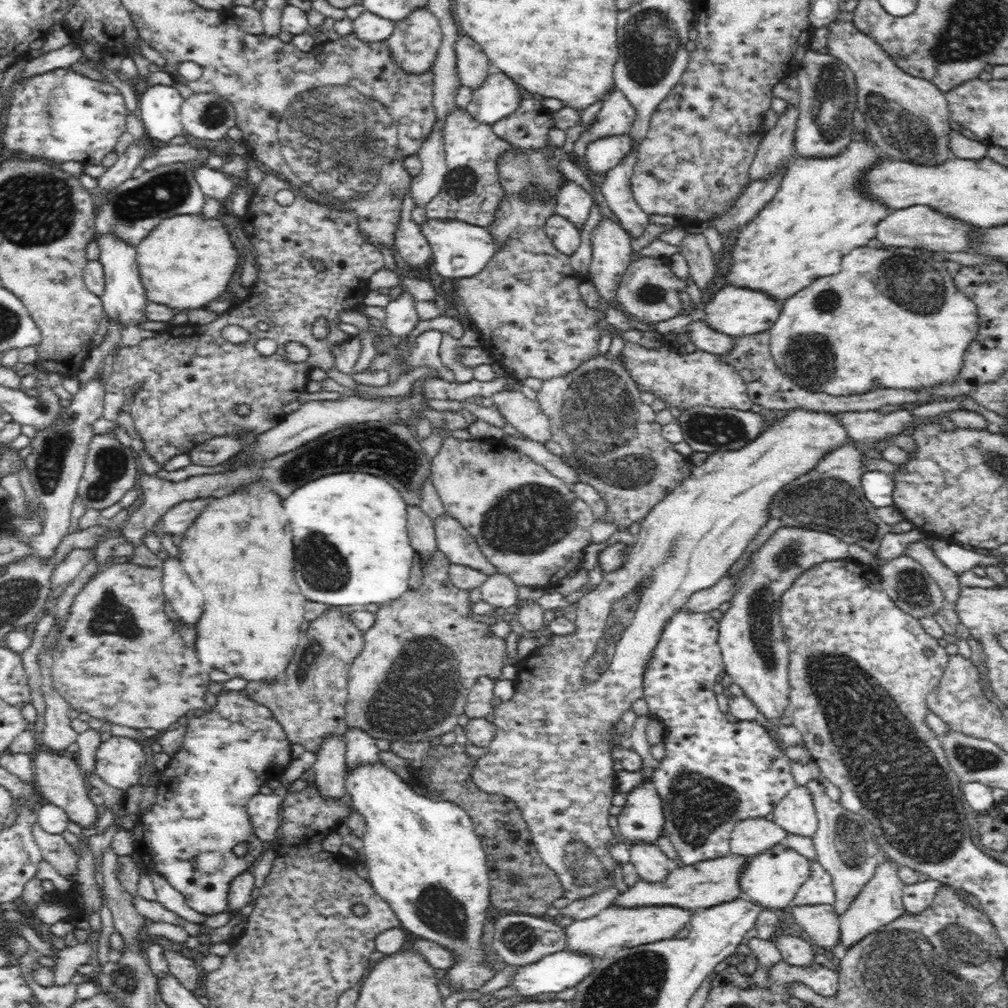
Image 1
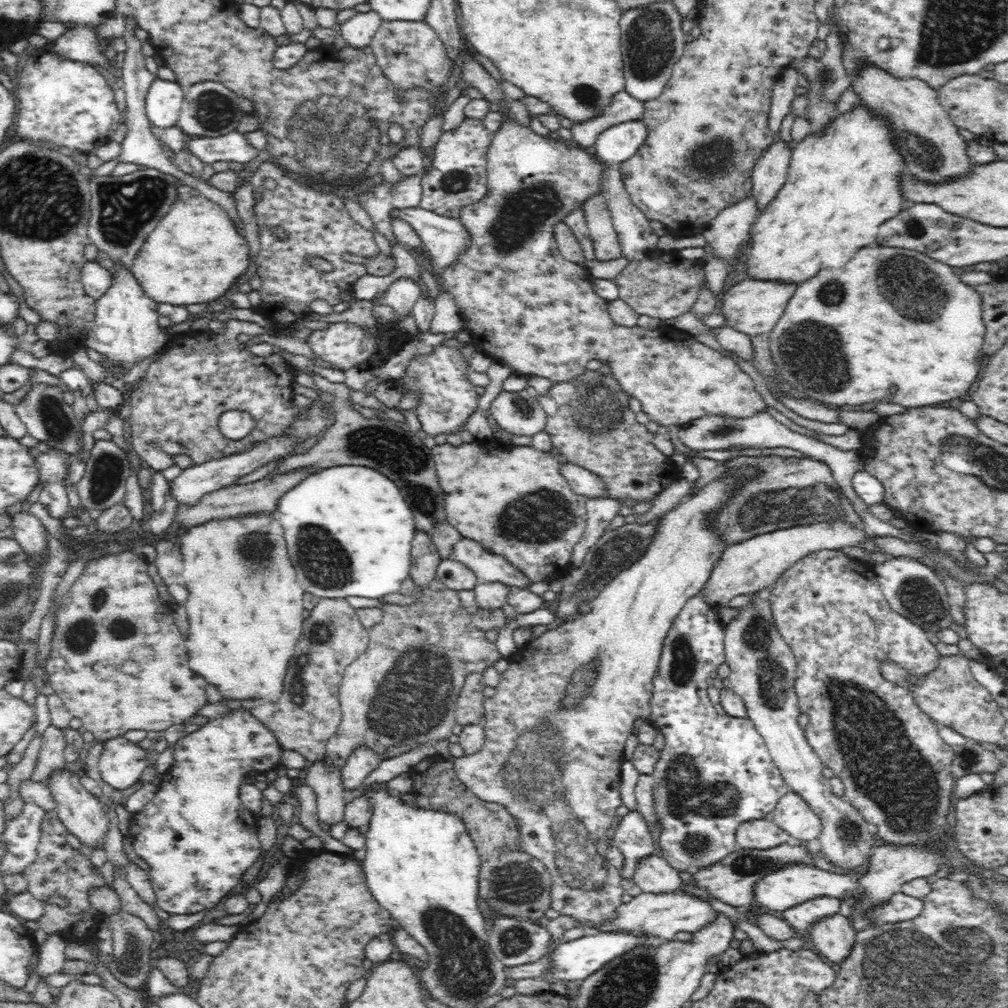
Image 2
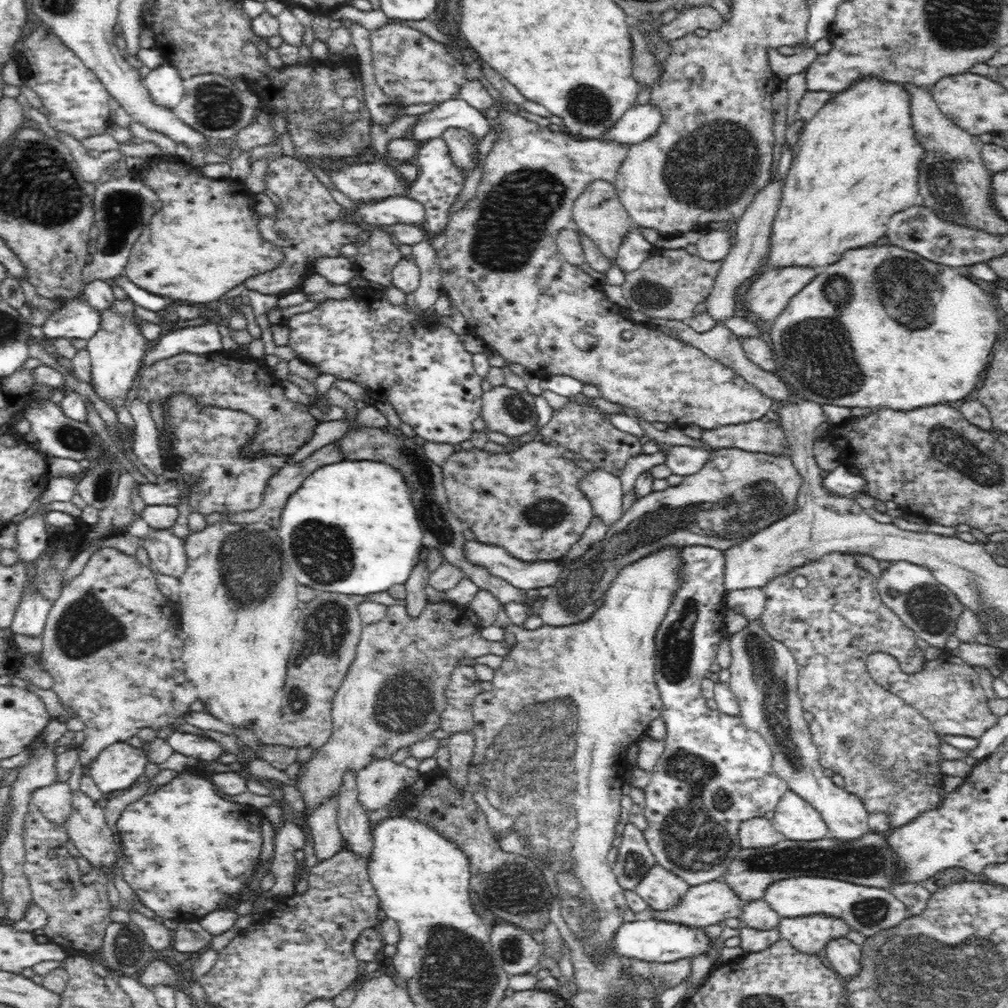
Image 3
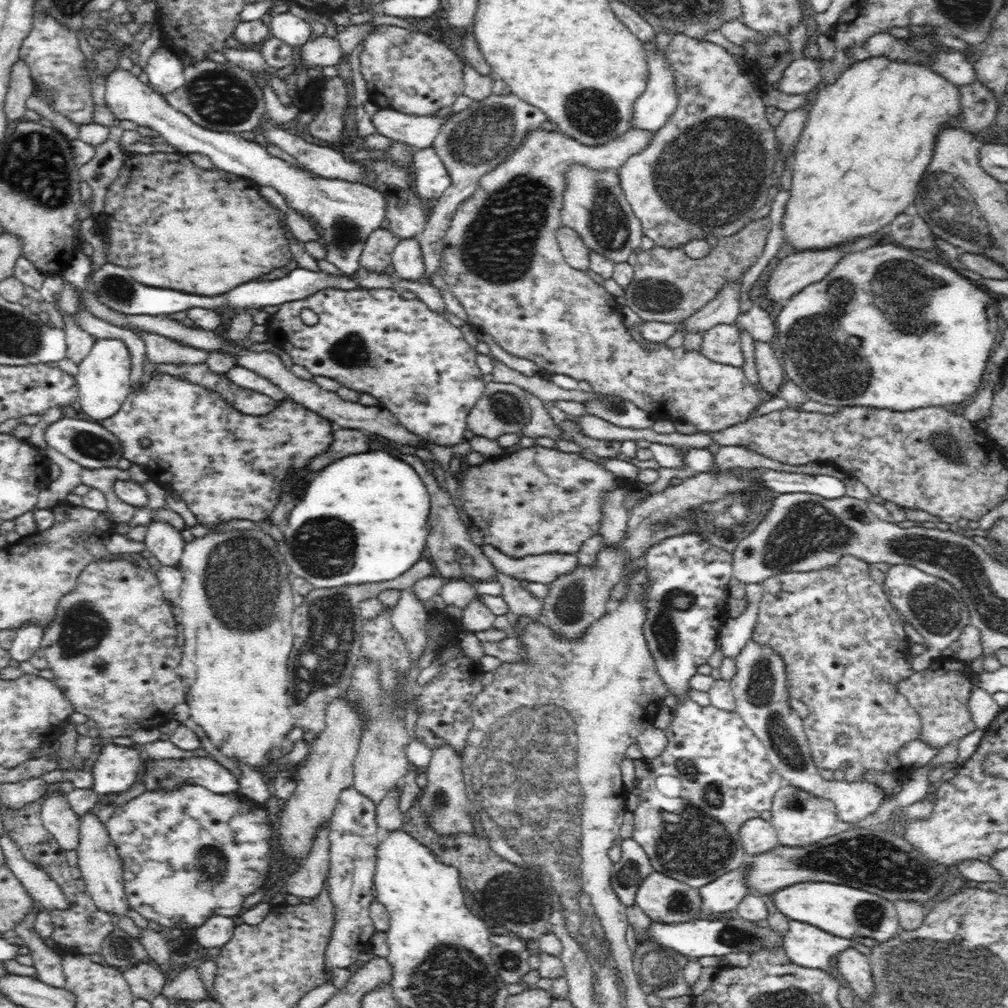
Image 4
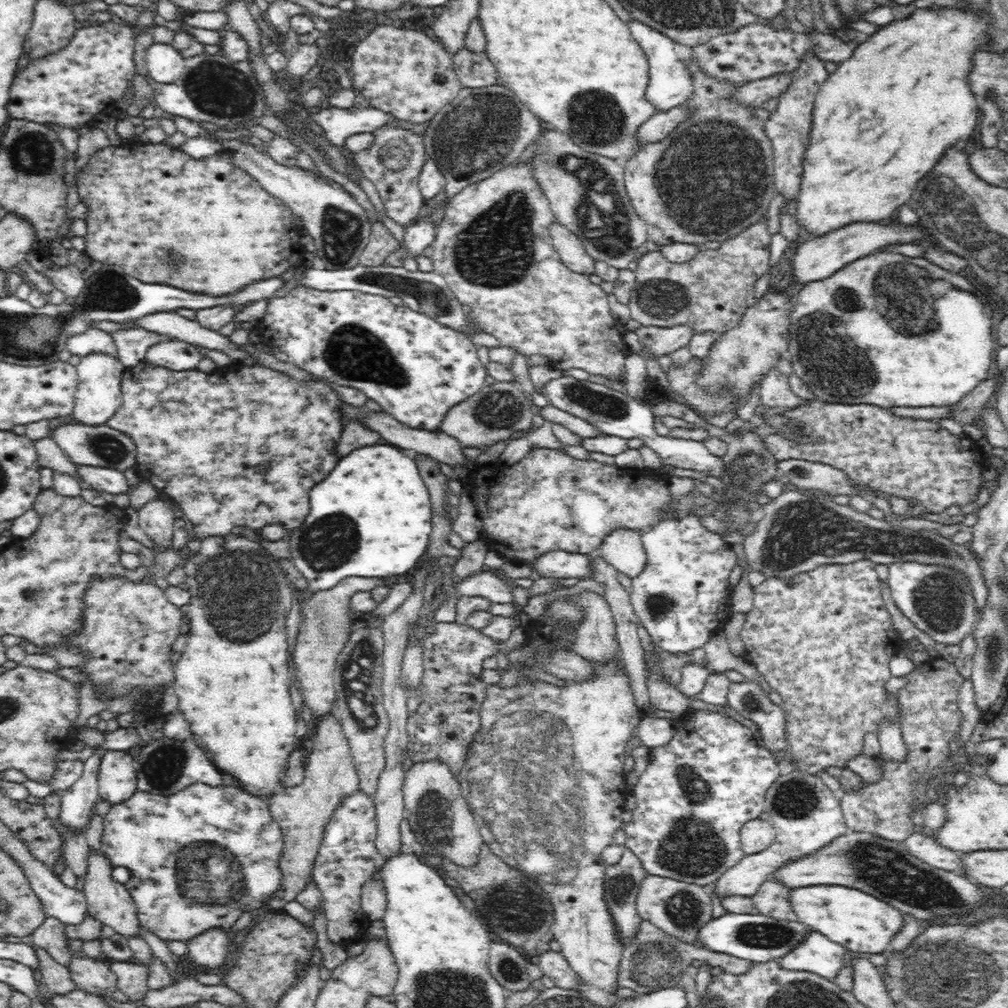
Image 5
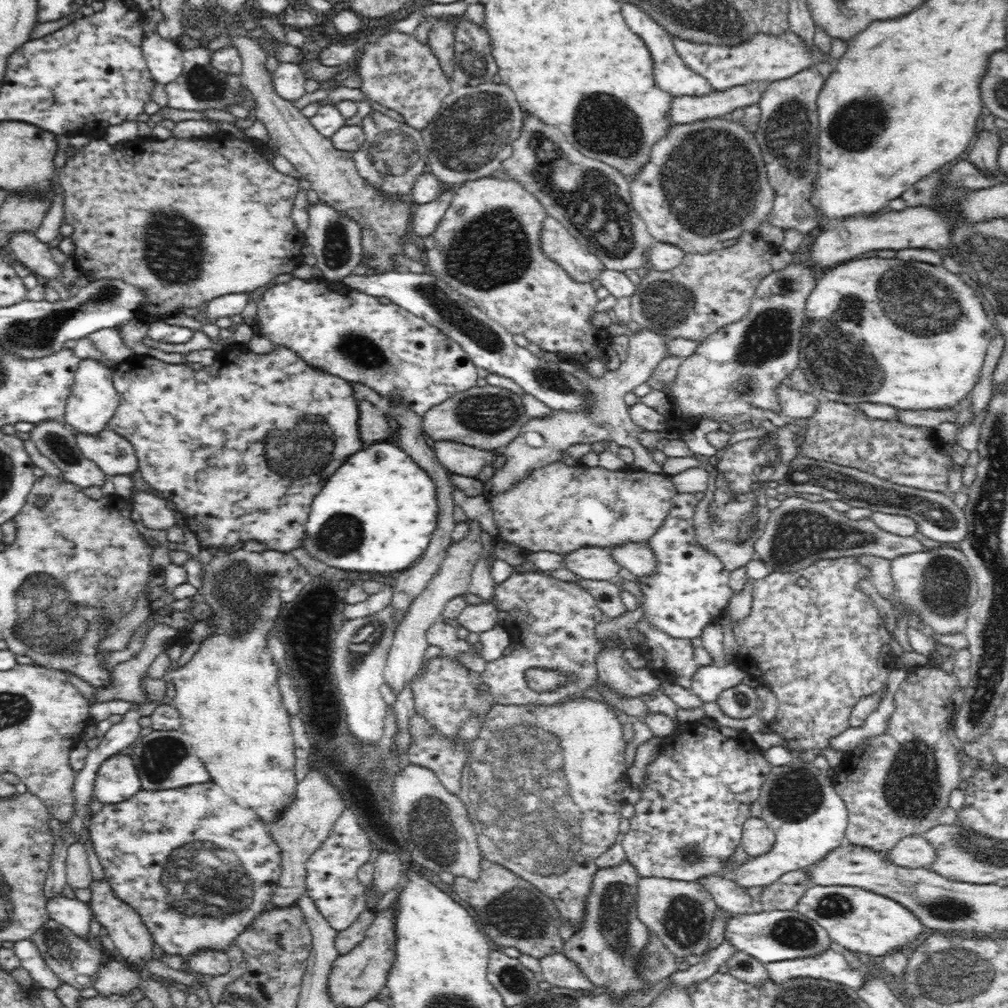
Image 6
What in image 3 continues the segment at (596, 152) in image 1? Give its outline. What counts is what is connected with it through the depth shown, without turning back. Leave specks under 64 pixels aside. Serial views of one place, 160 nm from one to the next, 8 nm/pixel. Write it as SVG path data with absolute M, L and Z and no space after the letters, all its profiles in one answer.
M650 103L633 106L599 139L634 146L651 138L658 131L662 120L658 106Z

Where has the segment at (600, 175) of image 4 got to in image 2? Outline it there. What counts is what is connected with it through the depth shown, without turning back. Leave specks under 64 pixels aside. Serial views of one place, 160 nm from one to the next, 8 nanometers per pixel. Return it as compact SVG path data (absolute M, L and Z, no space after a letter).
M600 192L583 202L584 219L594 247L594 258L599 261L617 259L622 256L612 216L606 199Z

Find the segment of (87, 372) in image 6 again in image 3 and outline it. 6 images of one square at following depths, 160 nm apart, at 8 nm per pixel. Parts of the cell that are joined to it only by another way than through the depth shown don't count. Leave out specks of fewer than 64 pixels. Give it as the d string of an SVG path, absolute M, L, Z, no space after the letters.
M126 298L121 301L115 299L108 310L100 311L100 330L88 339L86 349L90 353L91 385L94 392L114 409L118 422L125 424L129 430L134 430L136 423L130 408L126 407L126 396L130 386L134 384L134 378L139 374L146 347L151 345L139 330L139 322L144 320L134 315L135 308L138 308L135 302Z

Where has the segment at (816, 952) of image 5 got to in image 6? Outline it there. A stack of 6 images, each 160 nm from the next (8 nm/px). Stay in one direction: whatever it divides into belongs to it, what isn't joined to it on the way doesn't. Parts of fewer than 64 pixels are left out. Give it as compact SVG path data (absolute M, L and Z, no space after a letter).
M833 945L828 950L804 956L802 958L792 958L790 960L779 960L778 962L764 963L772 982L780 984L792 978L822 978L835 982L846 987L858 990L870 972L864 970L854 970L846 962L841 953L841 949Z

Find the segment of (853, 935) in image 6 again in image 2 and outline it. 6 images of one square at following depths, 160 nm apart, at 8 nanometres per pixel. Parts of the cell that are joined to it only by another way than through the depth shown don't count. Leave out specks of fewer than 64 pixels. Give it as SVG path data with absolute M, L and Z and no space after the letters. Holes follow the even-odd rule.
M792 862L788 866L782 866L782 870L774 870L772 874L766 874L762 880L754 884L754 900L760 906L768 910L776 910L776 912L784 912L792 906L818 898L818 896L829 896L848 902L848 900L858 898L858 894L860 894L860 887L854 876L831 873L801 862ZM902 892L893 894L889 901L873 908L871 912L872 926L916 918L923 908L922 898L914 898Z

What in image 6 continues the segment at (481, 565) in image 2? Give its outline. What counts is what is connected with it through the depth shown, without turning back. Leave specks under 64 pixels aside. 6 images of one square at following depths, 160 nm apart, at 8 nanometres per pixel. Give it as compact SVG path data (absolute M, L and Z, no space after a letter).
M584 547L565 555L565 568L584 580L619 579L621 568L609 554L609 548Z

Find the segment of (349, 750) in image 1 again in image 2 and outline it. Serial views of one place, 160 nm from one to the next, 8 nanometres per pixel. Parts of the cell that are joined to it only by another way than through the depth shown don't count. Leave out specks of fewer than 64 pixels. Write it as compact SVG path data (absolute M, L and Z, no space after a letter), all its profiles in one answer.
M360 746L360 748L352 750L341 769L344 790L353 793L357 788L360 788L364 784L366 776L378 768L381 761L380 756L371 748Z

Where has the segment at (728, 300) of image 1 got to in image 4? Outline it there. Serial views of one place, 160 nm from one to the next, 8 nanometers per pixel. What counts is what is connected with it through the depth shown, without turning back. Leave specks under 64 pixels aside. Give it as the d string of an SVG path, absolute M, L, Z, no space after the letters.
M856 240L842 244L842 246L828 248L828 250L810 249L788 253L780 260L767 281L767 296L771 300L772 310L778 310L780 306L806 286L820 282L854 248L856 248Z

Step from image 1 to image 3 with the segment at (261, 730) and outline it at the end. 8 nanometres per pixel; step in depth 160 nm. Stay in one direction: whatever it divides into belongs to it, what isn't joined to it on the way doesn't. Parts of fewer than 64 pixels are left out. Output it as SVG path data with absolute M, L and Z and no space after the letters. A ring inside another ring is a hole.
M173 731L167 738L168 744L174 749L174 752L180 752L184 756L192 756L197 758L200 769L200 762L205 761L221 761L223 753L226 752L220 743L214 739L208 740L208 737L196 735L188 732ZM186 768L178 773L177 779L160 786L160 789L146 792L139 800L127 805L121 812L120 818L116 820L116 828L118 828L118 835L120 836L120 850L124 858L121 865L123 879L130 885L130 888L133 888L135 894L138 895L138 900L146 908L150 908L152 912L161 916L170 925L184 921L196 921L206 916L206 914L210 914L210 912L233 908L240 902L240 892L247 888L248 877L253 876L255 867L259 862L258 857L263 843L260 820L261 815L257 811L250 809L248 805L244 804L239 807L237 803L220 797L215 784L209 779L209 774L204 774L201 769L198 771L198 768Z

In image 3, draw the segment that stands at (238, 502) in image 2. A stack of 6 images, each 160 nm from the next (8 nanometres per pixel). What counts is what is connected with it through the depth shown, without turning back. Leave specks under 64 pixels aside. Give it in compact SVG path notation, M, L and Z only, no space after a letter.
M329 443L322 448L316 450L310 454L307 458L299 463L288 462L284 468L280 468L268 482L266 482L266 488L264 488L264 494L262 494L262 504L254 510L242 510L242 512L222 512L226 516L227 522L236 524L252 524L252 523L264 523L274 528L279 528L280 516L284 505L291 494L294 494L298 490L299 486L304 482L305 478L308 478L315 470L318 470L321 466L331 465L336 462L342 462L344 457L338 449L336 443Z

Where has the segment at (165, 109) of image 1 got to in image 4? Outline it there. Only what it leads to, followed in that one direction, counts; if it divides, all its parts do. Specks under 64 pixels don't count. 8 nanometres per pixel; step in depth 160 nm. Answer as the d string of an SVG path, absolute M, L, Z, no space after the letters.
M159 47L148 59L143 72L150 79L150 87L162 96L180 89L185 84L185 64L171 48Z

